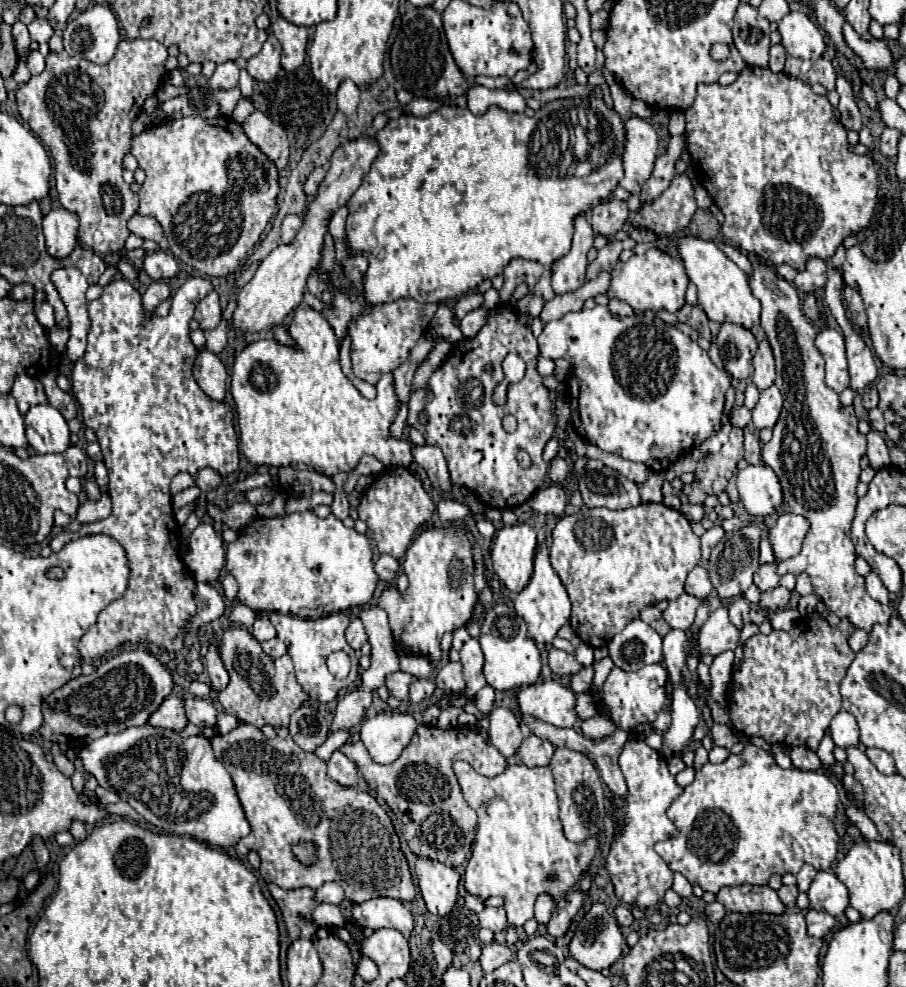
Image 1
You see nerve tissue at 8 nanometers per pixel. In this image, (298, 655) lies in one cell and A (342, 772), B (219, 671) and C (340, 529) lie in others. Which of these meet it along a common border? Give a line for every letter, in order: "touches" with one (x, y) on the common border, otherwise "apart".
A: apart
B: apart
C: touches (304, 617)

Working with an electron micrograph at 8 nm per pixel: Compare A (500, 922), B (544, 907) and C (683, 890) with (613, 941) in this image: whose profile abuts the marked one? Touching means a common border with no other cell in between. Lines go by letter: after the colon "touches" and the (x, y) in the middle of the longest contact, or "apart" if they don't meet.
A: apart
B: apart
C: apart

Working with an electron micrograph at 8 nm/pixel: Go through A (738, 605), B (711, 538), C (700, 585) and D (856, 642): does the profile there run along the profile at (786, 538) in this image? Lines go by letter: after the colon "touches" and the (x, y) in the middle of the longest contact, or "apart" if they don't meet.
A: apart
B: apart
C: apart
D: apart

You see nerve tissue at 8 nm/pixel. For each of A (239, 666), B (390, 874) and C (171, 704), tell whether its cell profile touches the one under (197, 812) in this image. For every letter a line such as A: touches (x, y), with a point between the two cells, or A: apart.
A: apart
B: touches (236, 792)
C: touches (163, 727)

